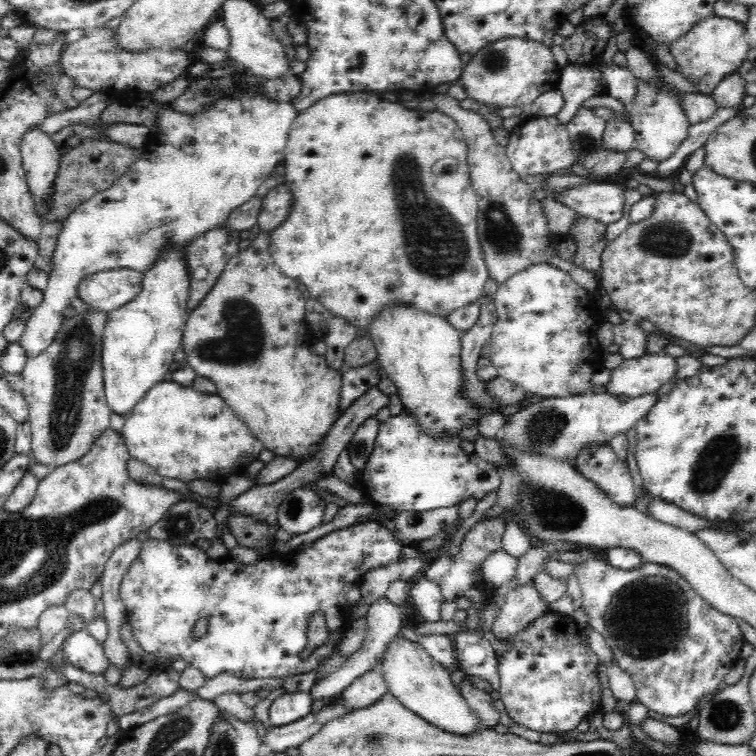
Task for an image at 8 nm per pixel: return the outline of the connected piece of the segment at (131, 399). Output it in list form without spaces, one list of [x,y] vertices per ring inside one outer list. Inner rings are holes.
[[[176,247],[164,251],[161,259],[156,261],[143,273],[142,288],[139,295],[129,303],[121,305],[118,310],[111,310],[106,314],[104,330],[102,330],[102,349],[100,364],[102,365],[102,382],[106,402],[111,412],[123,417],[132,410],[142,396],[156,383],[164,382],[170,364],[174,362],[175,352],[182,347],[183,328],[185,327],[188,311],[188,271],[186,261],[182,259],[185,247]]]

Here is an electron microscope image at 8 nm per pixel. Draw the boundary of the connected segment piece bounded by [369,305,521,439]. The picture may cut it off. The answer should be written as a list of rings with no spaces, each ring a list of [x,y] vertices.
[[[394,305],[382,309],[371,322],[369,330],[377,351],[376,362],[396,386],[402,410],[412,415],[422,433],[432,435],[434,439],[449,439],[459,436],[464,428],[478,426],[481,418],[488,414],[500,412],[510,415],[521,408],[519,405],[487,408],[465,396],[461,365],[462,332],[446,319],[408,305]]]

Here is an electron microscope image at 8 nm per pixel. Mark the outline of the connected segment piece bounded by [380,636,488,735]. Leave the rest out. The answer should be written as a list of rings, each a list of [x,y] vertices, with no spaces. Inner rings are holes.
[[[396,636],[387,644],[383,658],[385,658],[385,661],[380,671],[383,673],[385,681],[388,682],[387,690],[392,692],[398,698],[398,701],[414,712],[414,714],[421,716],[426,722],[456,735],[469,735],[474,731],[480,732],[488,729],[483,727],[480,718],[470,710],[459,688],[450,679],[449,671],[442,667],[438,661],[435,661],[428,654],[428,651],[420,646],[420,643],[412,643],[412,641],[406,640],[406,638]]]

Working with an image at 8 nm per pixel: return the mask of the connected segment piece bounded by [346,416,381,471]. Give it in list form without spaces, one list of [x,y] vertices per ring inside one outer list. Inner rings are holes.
[[[375,416],[367,418],[347,444],[346,450],[350,461],[359,471],[362,471],[366,466],[367,460],[374,450],[380,423],[381,421]]]

